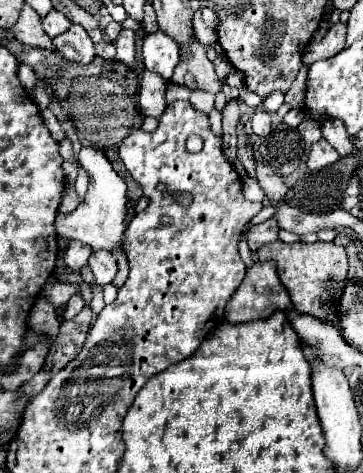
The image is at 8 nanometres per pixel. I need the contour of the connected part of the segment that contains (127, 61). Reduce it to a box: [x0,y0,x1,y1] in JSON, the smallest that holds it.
[114,29,136,67]

